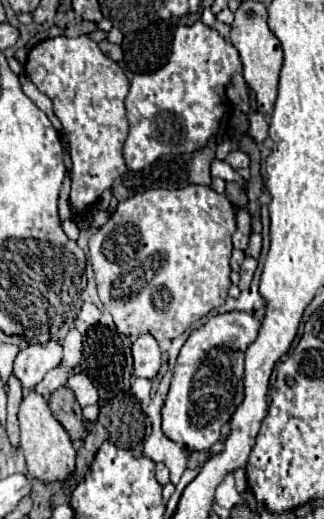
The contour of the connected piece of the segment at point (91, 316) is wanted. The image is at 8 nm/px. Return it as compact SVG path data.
M83 303L83 307L81 307L81 311L79 311L79 315L77 315L77 319L75 319L75 327L81 331L81 333L85 333L91 325L95 325L97 321L99 321L99 309L93 305L93 303Z

